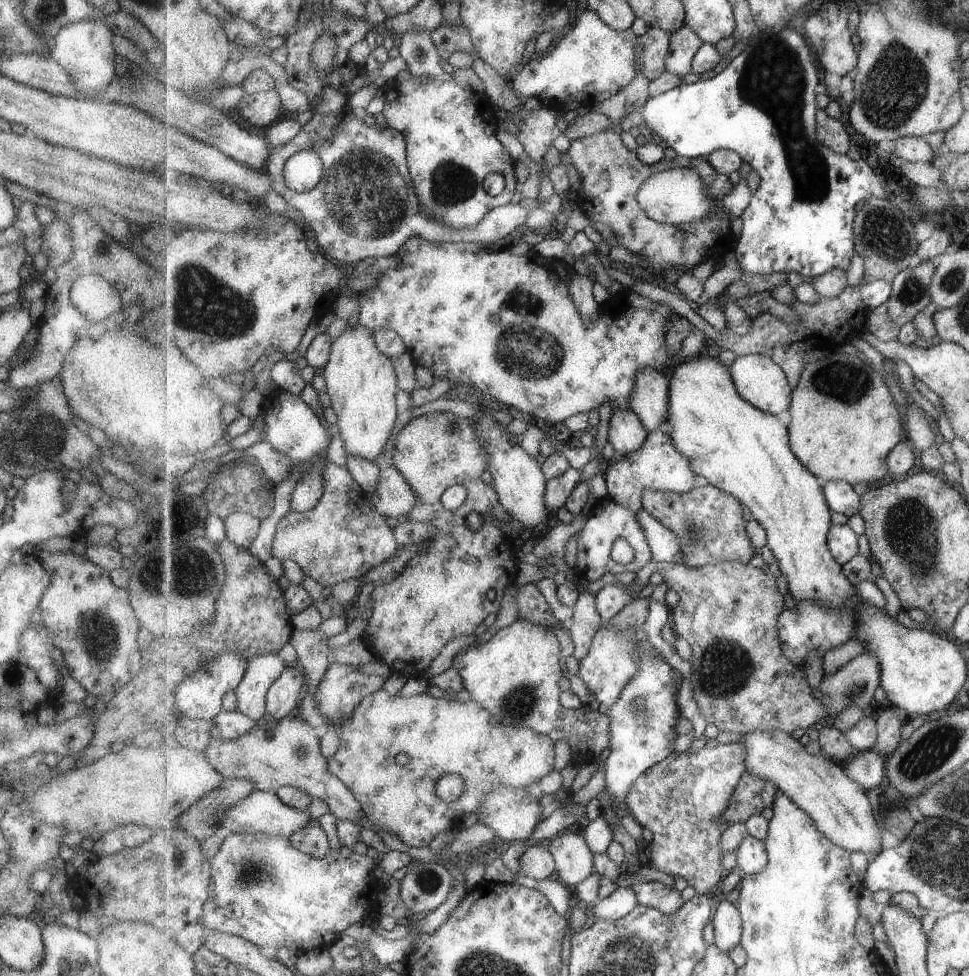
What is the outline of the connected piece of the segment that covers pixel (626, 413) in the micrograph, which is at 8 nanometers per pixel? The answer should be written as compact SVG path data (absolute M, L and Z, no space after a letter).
M613 409L608 440L615 448L617 457L625 457L643 448L648 430L637 413L631 409Z

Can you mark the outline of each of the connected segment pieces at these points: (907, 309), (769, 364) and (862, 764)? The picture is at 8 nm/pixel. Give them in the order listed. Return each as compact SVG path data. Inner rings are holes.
M937 261L916 262L911 268L901 271L893 280L893 296L888 300L890 313L903 326L932 303L932 282L937 270Z
M760 354L738 355L730 367L737 390L757 409L775 416L790 410L794 388L782 366L779 366L771 357Z
M857 751L851 760L842 764L847 774L867 793L883 784L889 756L873 751Z

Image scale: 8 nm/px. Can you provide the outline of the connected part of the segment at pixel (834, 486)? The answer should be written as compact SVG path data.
M828 481L824 486L824 493L830 509L845 518L860 514L862 496L855 492L855 488L847 481Z

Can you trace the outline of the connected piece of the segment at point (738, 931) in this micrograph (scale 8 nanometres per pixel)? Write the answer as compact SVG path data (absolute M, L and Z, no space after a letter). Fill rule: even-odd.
M726 899L719 902L712 923L716 932L715 945L727 952L740 946L744 922L739 907L733 902Z

